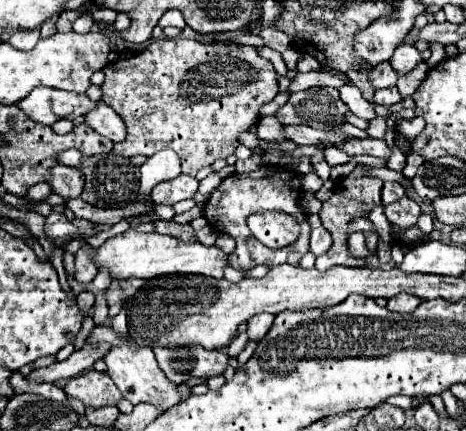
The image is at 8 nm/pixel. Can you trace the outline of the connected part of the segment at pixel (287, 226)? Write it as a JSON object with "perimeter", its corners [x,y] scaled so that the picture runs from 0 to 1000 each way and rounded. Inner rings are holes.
{"perimeter":[[[571,490],[532,503],[532,527],[554,559],[579,578],[601,578],[635,564],[644,545],[644,522],[627,499],[605,490]]]}

